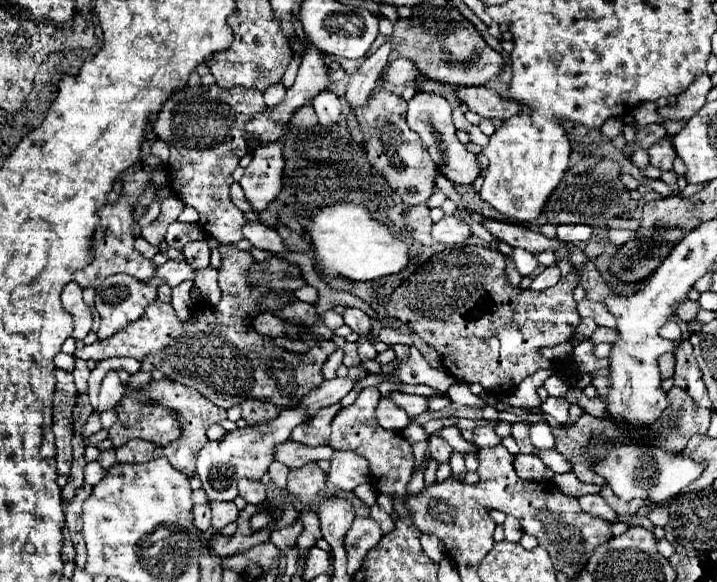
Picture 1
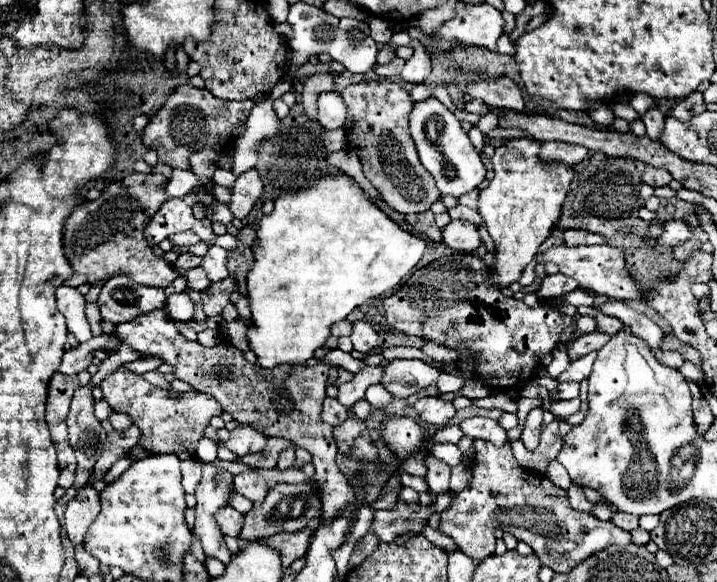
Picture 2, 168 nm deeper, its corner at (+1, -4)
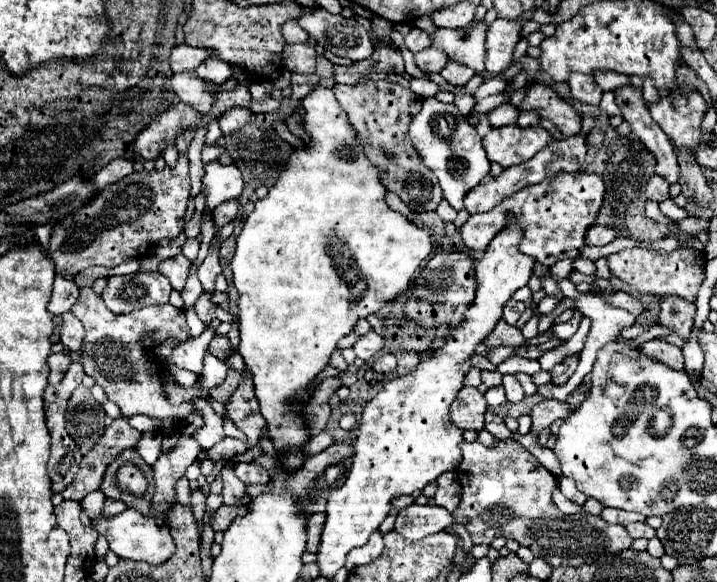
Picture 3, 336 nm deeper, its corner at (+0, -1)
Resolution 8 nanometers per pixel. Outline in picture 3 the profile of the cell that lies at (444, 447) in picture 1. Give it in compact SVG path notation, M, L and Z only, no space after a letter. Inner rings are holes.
M453 472L443 474L443 478L437 478L437 494L433 500L437 506L441 506L449 512L457 510L459 500L461 500L461 486Z

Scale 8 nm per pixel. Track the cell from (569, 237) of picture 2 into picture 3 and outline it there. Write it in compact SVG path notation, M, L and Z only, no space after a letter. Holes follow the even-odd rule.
M593 226L587 232L587 246L607 246L617 236L617 230L613 226Z

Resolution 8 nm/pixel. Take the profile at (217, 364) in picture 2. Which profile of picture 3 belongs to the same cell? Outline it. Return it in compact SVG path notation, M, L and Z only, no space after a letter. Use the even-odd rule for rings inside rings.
M65 352L51 354L47 358L47 364L49 364L49 384L57 384L57 382L63 380L63 374L67 372L67 362L71 362L71 358Z

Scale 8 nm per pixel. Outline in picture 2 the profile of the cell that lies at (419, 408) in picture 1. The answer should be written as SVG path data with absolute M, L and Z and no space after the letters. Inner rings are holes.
M422 397L422 399L418 399L414 409L416 409L418 419L422 419L426 423L436 423L436 425L446 425L456 413L452 403L440 401L436 397Z

